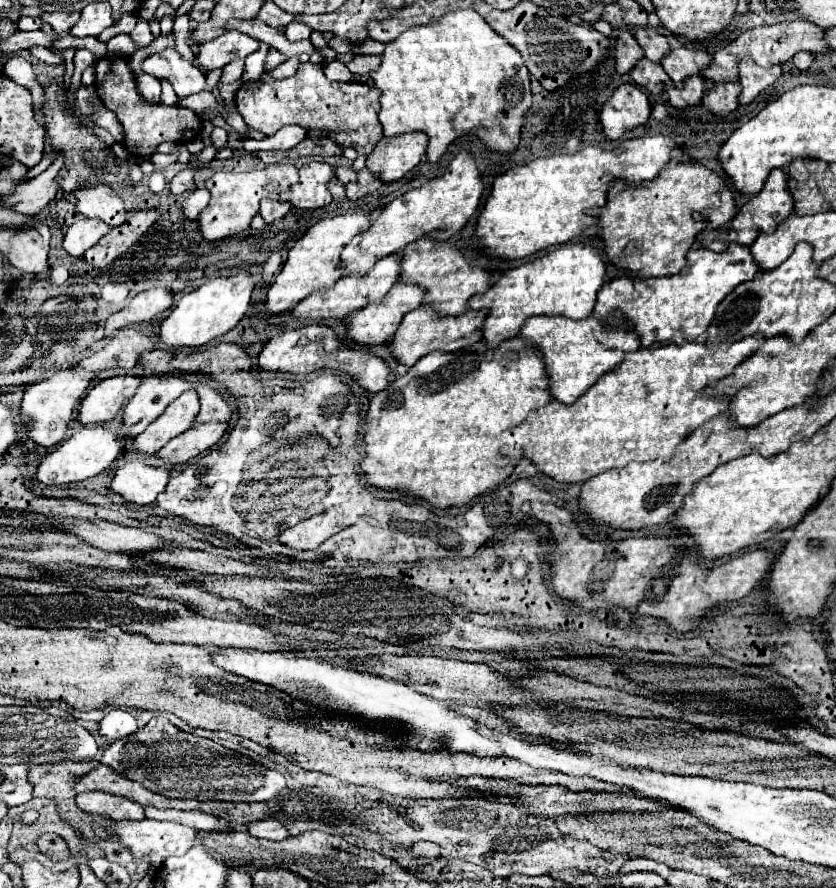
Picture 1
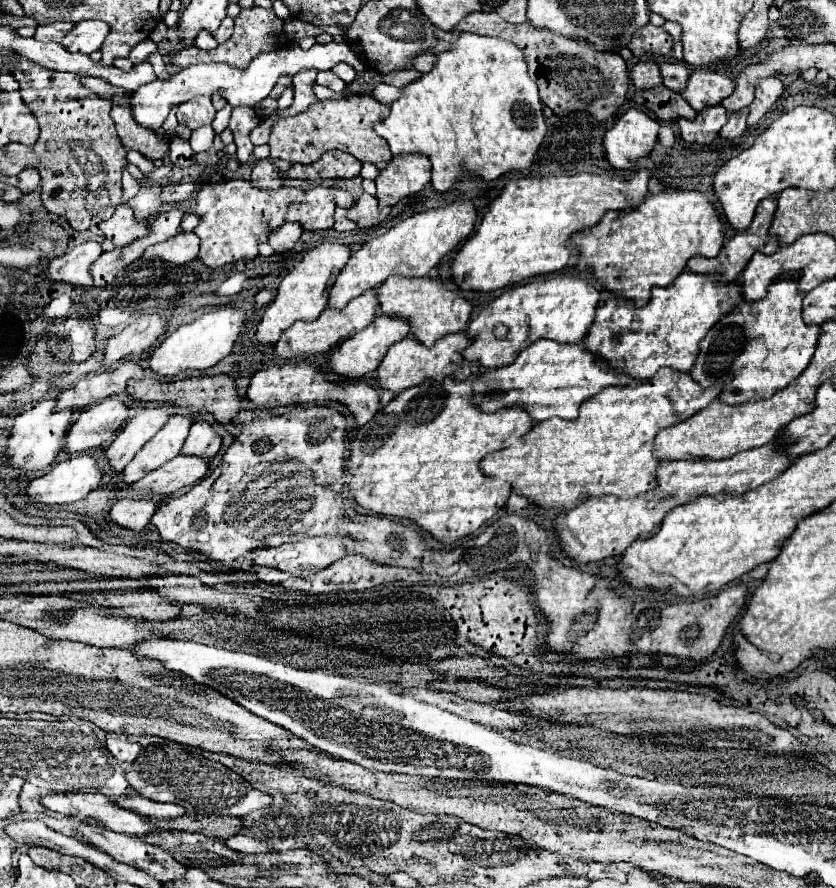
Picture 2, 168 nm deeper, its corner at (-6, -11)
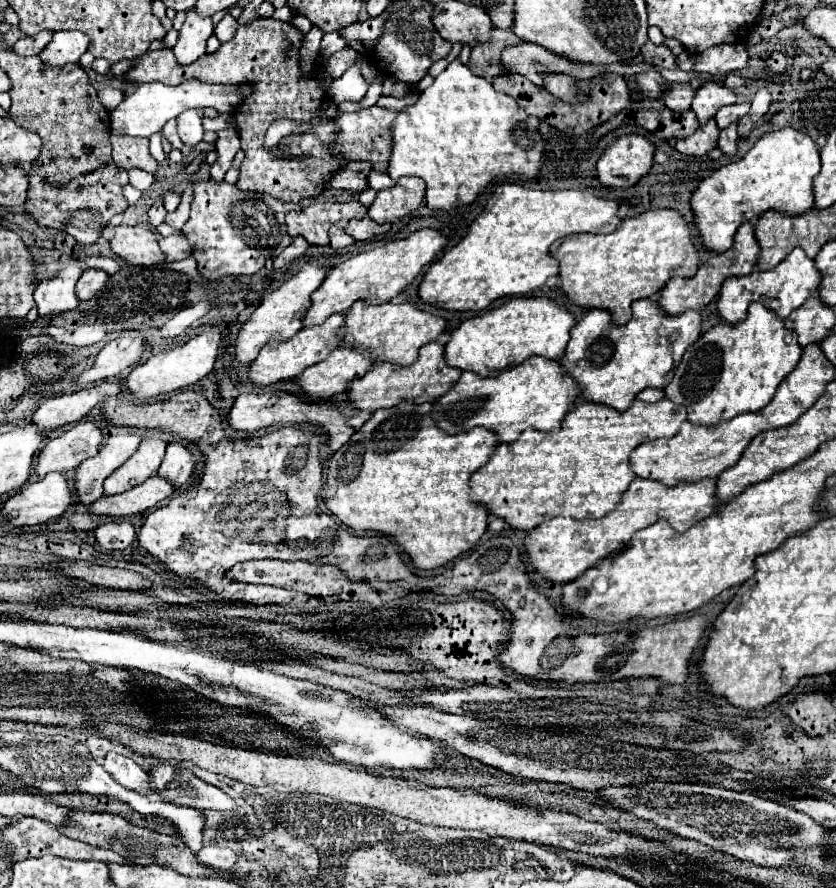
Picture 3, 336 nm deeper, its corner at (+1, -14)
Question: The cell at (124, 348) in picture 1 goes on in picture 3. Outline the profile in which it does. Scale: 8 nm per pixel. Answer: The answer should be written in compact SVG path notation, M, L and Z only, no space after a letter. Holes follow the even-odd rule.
M102 382L98 386L74 392L74 394L62 394L44 400L38 410L32 416L32 422L40 430L56 430L64 424L80 422L84 416L90 414L94 406L98 406L106 396L118 394L120 386L114 382Z

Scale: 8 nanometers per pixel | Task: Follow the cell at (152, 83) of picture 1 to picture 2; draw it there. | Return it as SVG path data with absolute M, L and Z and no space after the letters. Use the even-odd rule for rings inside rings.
M315 43L309 51L303 51L299 45L289 45L283 49L275 49L275 51L261 51L257 57L251 59L249 67L245 69L237 69L233 65L227 63L201 63L201 65L193 65L187 67L183 71L179 71L177 75L173 75L167 81L153 81L141 89L137 89L131 95L131 109L133 109L133 117L139 125L149 127L149 129L159 129L163 125L163 121L169 115L169 109L177 103L185 103L189 99L193 99L195 95L213 95L219 93L221 97L227 99L229 105L233 107L255 107L257 103L261 103L265 97L269 97L271 89L275 87L275 83L281 77L295 77L299 71L303 69L319 69L319 71L327 71L333 65L337 65L339 61L349 63L357 73L365 71L365 59L361 57L359 49L353 43L327 43L327 45L319 45Z

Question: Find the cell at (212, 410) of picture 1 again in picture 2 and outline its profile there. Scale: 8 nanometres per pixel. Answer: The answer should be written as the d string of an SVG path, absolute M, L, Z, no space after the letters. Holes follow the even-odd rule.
M199 419L197 423L193 423L181 453L199 455L207 459L215 457L217 451L221 449L221 437L217 429L219 429L219 423L207 423L205 419Z

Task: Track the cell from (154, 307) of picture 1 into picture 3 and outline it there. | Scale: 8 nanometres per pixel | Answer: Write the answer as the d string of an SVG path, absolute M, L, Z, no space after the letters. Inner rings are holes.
M122 332L116 340L100 350L94 366L78 376L78 384L102 382L126 372L142 360L144 348L146 342L142 340L140 332Z

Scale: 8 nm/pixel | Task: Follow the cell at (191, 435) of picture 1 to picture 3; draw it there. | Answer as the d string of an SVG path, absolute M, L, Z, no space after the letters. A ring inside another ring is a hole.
M160 476L148 478L144 484L116 496L102 496L88 506L88 512L94 516L132 516L156 508L160 502L174 494L174 486L162 480Z

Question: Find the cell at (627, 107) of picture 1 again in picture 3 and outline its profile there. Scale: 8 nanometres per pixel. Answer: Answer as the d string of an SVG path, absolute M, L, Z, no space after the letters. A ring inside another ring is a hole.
M620 136L598 160L598 180L602 186L626 190L638 184L638 180L650 172L652 156L654 146L644 136Z

